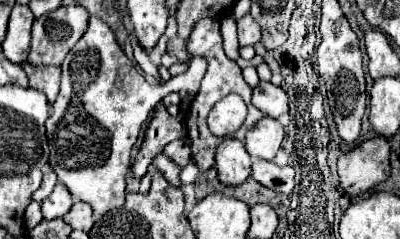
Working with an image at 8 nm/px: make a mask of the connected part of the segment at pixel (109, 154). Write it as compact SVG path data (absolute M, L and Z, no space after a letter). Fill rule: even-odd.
M91 16L87 32L69 50L61 68L61 92L45 122L49 164L71 196L89 202L95 220L99 220L105 212L121 208L125 202L125 176L131 168L131 150L149 112L171 92L186 91L184 102L195 96L205 74L205 60L195 56L183 74L172 77L163 86L151 86L125 56L111 28L101 18Z

